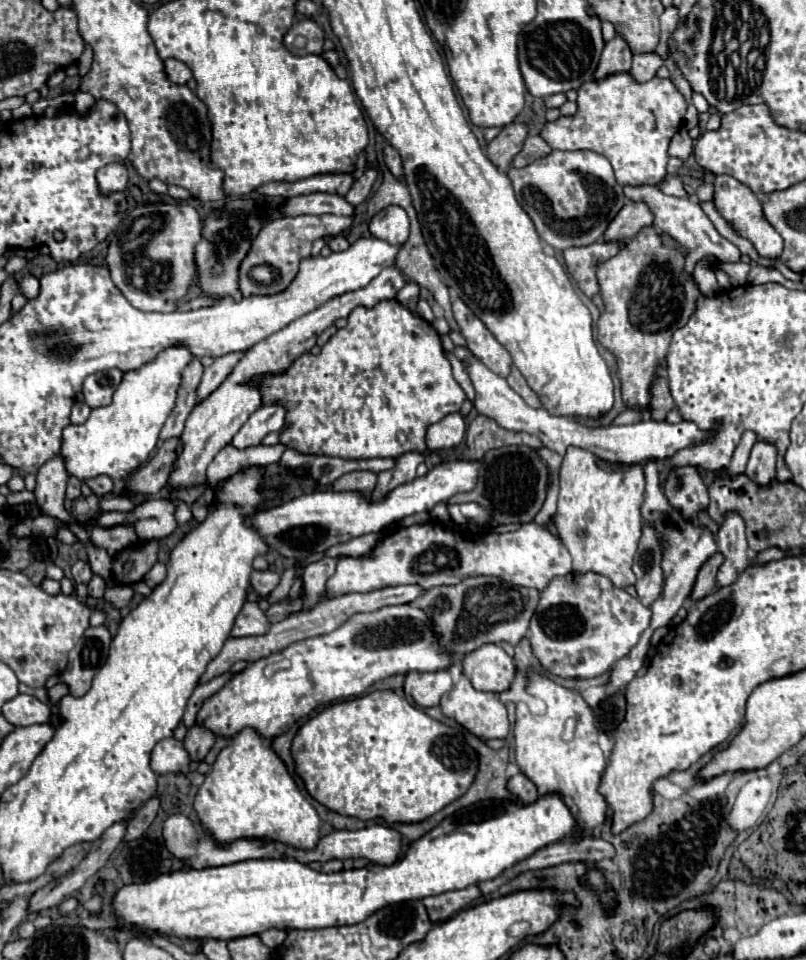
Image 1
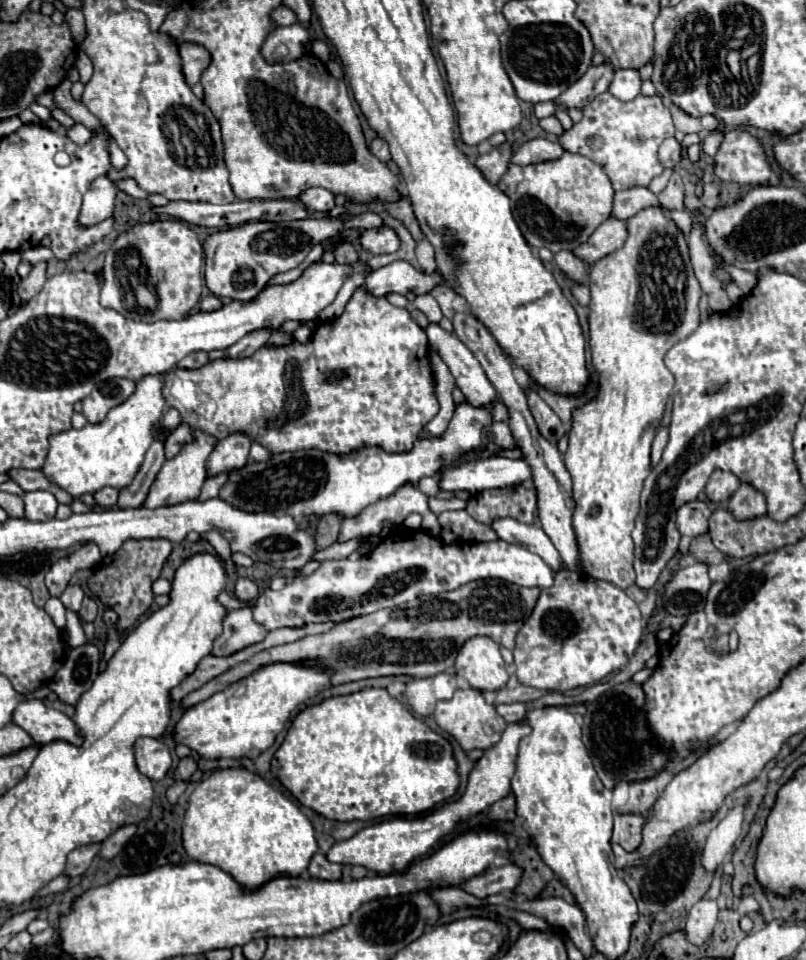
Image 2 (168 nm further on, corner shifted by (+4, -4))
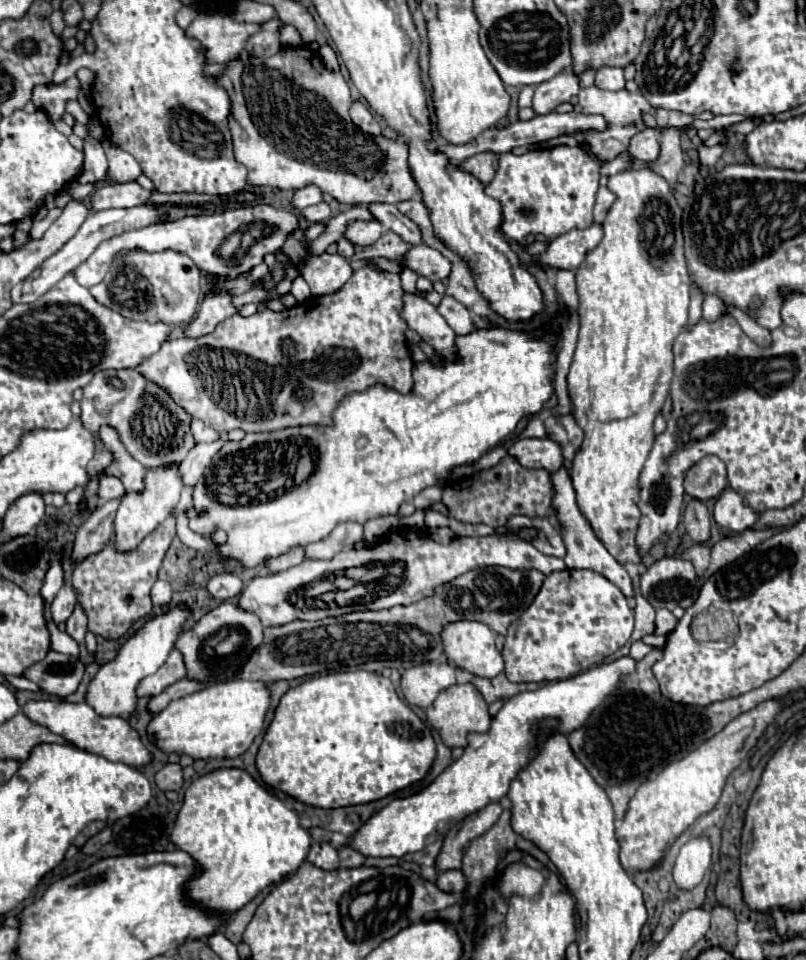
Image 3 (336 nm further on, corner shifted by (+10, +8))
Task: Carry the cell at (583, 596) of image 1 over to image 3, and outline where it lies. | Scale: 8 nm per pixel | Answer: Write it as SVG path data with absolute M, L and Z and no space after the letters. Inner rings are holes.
M562 570L552 572L544 578L540 592L534 602L522 616L510 624L506 634L506 644L502 656L506 662L506 678L510 682L546 682L546 680L564 680L580 672L590 670L596 664L602 664L618 648L622 648L634 628L634 610L628 606L626 596L618 586L610 584L602 574L590 570Z

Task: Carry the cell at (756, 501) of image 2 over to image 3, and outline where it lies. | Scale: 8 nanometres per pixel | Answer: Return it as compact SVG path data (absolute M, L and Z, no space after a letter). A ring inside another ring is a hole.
M726 488L716 500L714 518L724 532L744 532L750 528L750 524L754 524L758 514L736 490Z

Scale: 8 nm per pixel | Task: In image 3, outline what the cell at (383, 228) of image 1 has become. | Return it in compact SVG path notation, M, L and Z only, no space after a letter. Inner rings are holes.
M376 220L370 222L354 222L344 234L352 244L358 246L370 246L382 236L382 226Z

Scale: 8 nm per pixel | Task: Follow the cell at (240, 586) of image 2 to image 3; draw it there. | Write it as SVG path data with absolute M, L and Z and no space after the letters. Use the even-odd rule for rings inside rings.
M222 572L222 574L216 574L210 582L208 582L208 592L218 598L218 600L234 600L240 596L242 592L242 586L244 582L236 576L236 574L230 574L230 572Z

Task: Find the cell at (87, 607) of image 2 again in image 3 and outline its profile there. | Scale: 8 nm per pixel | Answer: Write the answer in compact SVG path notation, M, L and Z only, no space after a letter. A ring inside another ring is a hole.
M76 604L76 608L74 608L72 616L70 616L70 618L68 618L68 622L66 622L66 632L68 632L68 634L70 634L78 644L82 644L82 642L84 642L86 622L88 622L88 618L86 618L86 612L84 612L82 604Z

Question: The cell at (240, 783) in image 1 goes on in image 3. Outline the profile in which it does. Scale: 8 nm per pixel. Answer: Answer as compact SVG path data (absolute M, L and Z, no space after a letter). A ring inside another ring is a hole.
M216 768L192 780L172 832L172 842L202 864L202 876L190 884L190 896L206 908L230 914L248 904L262 888L296 872L306 860L310 840L296 810L290 810L240 768Z

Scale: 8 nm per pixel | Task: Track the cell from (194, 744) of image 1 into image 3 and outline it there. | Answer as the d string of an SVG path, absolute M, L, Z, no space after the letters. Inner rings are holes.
M166 764L162 770L156 772L156 786L160 790L180 790L182 786L182 766L180 764Z

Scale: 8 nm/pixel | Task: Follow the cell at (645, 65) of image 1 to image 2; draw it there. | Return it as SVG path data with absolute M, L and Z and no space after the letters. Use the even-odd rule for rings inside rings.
M616 70L608 92L618 100L634 100L640 94L640 84L638 70Z

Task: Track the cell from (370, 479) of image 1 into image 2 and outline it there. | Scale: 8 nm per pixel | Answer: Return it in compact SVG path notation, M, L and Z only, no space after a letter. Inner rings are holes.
M326 516L326 520L320 522L320 528L316 532L316 550L324 550L336 542L340 524L342 520L338 516Z

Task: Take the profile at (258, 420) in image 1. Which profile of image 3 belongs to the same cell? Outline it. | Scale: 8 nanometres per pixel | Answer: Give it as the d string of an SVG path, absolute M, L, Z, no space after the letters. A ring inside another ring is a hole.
M218 438L216 442L210 444L196 444L180 464L184 484L196 484L204 476L204 470L210 464L210 460L222 450L224 444L226 438Z

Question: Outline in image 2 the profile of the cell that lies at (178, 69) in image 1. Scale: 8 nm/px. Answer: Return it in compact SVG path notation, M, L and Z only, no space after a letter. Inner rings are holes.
M182 42L180 46L180 56L184 60L184 76L186 76L186 82L190 86L198 84L200 82L200 76L202 72L208 68L210 64L210 52L200 46L200 44L194 44L194 42Z

